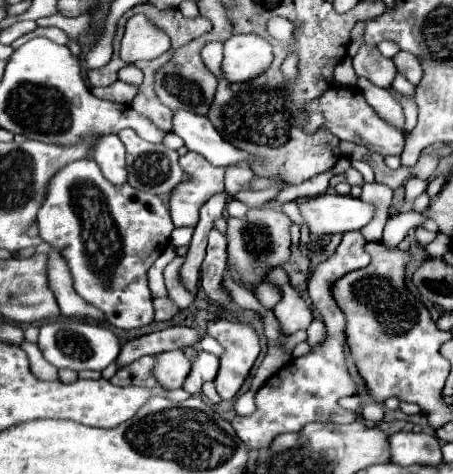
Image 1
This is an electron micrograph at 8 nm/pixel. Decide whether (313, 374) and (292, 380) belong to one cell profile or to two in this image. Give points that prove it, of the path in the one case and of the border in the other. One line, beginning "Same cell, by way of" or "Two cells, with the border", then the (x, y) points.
Same cell, by way of (305, 384)

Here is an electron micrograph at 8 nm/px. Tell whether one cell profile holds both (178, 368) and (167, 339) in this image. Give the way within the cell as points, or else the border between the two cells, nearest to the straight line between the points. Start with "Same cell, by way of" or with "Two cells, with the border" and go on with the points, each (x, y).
Two cells, with the border (156, 355), (160, 355), (162, 354), (162, 352), (169, 352), (172, 350), (179, 349), (186, 351)

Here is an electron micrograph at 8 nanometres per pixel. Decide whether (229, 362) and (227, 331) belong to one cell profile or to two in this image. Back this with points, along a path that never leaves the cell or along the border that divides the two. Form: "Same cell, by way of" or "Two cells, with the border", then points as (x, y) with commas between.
Same cell, by way of (230, 347)

